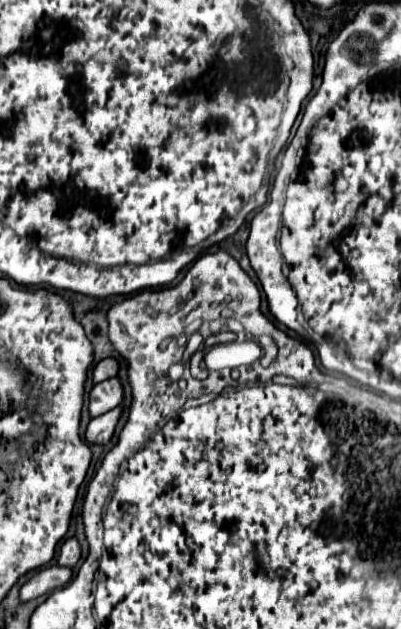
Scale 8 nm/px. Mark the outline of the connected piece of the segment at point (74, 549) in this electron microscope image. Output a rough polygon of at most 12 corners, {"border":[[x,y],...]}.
{"border":[[76,537],[66,539],[58,565],[74,567],[82,555]]}

